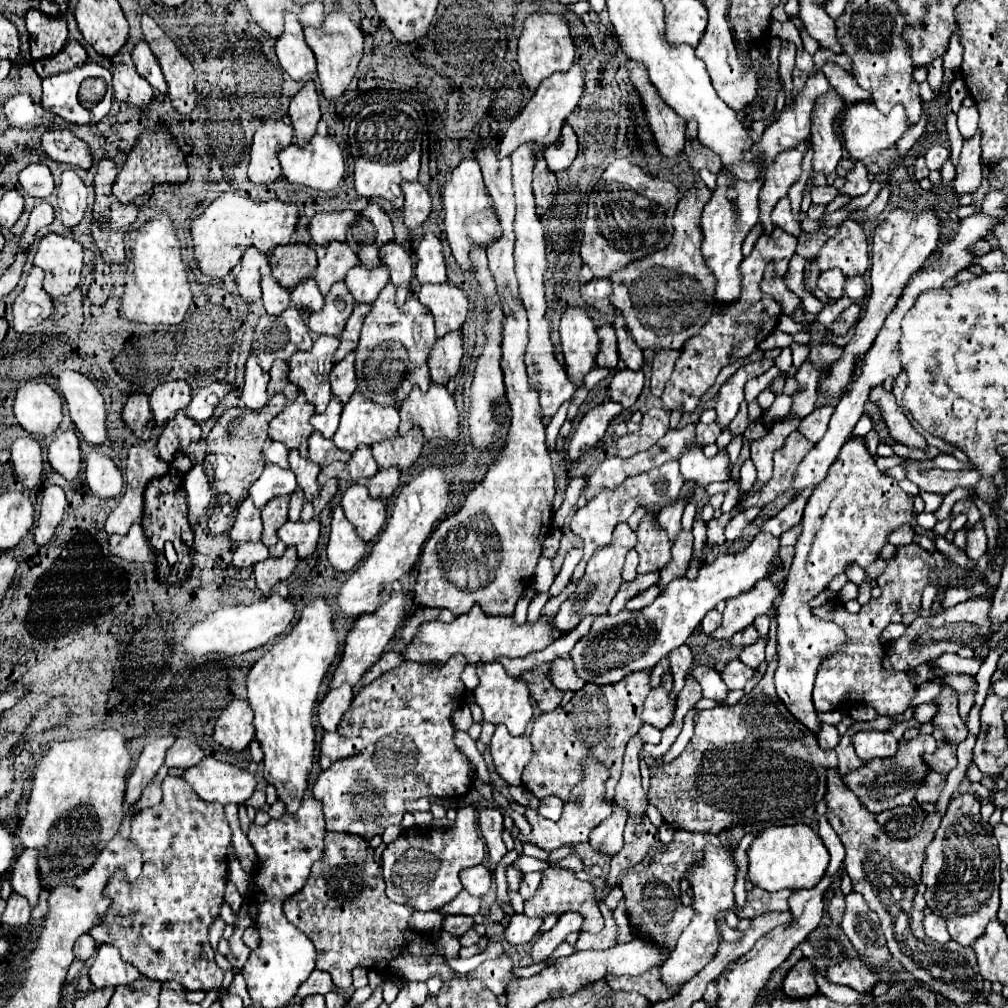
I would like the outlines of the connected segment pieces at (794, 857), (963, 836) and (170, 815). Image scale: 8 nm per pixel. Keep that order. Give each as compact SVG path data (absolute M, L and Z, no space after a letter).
M780 825L760 831L748 849L748 877L766 891L812 889L828 867L830 855L822 839L808 825Z
M974 795L952 797L948 811L936 831L934 841L926 849L926 863L922 869L926 883L926 905L944 917L950 937L962 947L970 947L986 931L986 925L996 919L998 913L998 885L1000 885L1000 857L996 849L996 837L992 825L980 817L980 801Z
M182 777L164 779L164 799L160 805L134 815L130 841L142 851L144 869L136 881L126 881L124 873L114 873L108 879L104 895L110 897L110 907L104 919L92 927L90 935L98 945L110 943L120 949L126 963L134 965L140 975L158 981L178 981L188 991L210 991L222 985L222 969L214 961L214 949L208 943L208 929L220 915L228 877L226 847L232 837L224 807L220 803L204 805L184 785Z

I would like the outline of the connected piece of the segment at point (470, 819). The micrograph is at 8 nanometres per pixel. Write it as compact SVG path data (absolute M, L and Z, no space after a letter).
M464 807L458 809L456 827L404 833L388 845L382 853L382 875L386 881L388 899L410 905L416 911L434 911L452 901L462 891L458 873L484 861L484 843L476 833L474 823L474 807Z

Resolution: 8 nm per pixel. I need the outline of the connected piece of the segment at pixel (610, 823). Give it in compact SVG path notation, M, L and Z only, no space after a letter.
M614 803L614 813L606 821L602 821L596 829L590 833L590 845L594 851L604 853L604 855L618 855L622 849L622 833L624 833L626 817L624 811Z

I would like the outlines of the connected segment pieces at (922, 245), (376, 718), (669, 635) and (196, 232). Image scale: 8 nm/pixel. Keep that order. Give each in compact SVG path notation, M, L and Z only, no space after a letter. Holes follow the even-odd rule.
M896 209L892 213L888 213L886 221L874 231L874 243L872 243L872 293L870 299L866 303L866 313L856 329L856 335L852 337L852 341L844 347L842 357L836 361L836 365L832 365L832 371L828 377L822 377L820 387L824 393L828 395L842 395L844 393L844 385L848 385L850 375L854 371L854 359L856 355L864 355L872 341L876 339L876 333L880 331L880 325L884 323L886 315L894 309L902 287L906 285L906 281L910 279L912 273L916 273L922 263L930 257L930 253L936 249L938 245L938 237L940 237L940 227L938 227L938 217L934 211L928 213L920 213L916 215L914 211L902 211Z
M452 655L440 669L428 669L426 665L404 661L354 697L340 721L338 733L344 737L360 737L364 741L364 753L334 761L318 775L312 789L314 799L322 801L326 831L352 833L370 841L372 837L382 835L388 825L402 823L406 801L426 795L460 799L468 793L468 773L472 777L470 761L456 749L452 741L454 727L450 723L452 711L456 711L464 701L466 689L460 681L464 667L466 661L460 655ZM378 795L386 797L386 813L378 817L376 823L368 825L356 811L356 799L372 799Z
M758 533L744 551L720 553L712 563L704 563L696 579L682 577L670 581L652 605L640 611L620 611L618 615L596 617L590 631L570 651L576 675L586 683L608 685L624 679L628 673L652 669L674 647L686 643L698 629L702 617L720 601L738 597L740 593L752 589L756 581L768 577L770 563L778 555L778 549L780 541L776 537Z
M236 193L216 197L192 225L192 249L196 267L210 279L224 279L238 263L246 247L256 245L260 253L270 253L278 245L288 245L298 223L298 207L282 201L254 203Z

